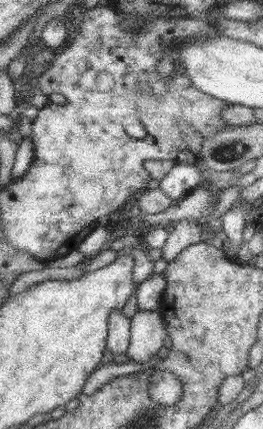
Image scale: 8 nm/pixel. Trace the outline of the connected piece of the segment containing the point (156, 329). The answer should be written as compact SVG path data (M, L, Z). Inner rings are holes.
M139 311L130 319L130 344L126 353L131 361L144 364L157 356L168 337L165 325L159 311Z

